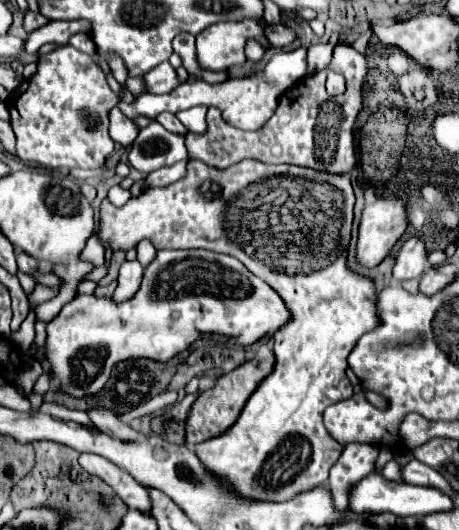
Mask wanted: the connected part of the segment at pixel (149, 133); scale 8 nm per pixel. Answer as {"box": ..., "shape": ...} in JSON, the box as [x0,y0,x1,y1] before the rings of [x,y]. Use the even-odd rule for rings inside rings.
{"box":[128,120,188,176],"shape":[[[152,120],[150,126],[140,130],[138,138],[130,146],[128,164],[130,168],[148,176],[150,172],[172,166],[186,156],[188,152],[184,146],[184,136],[168,132],[162,124]]]}

